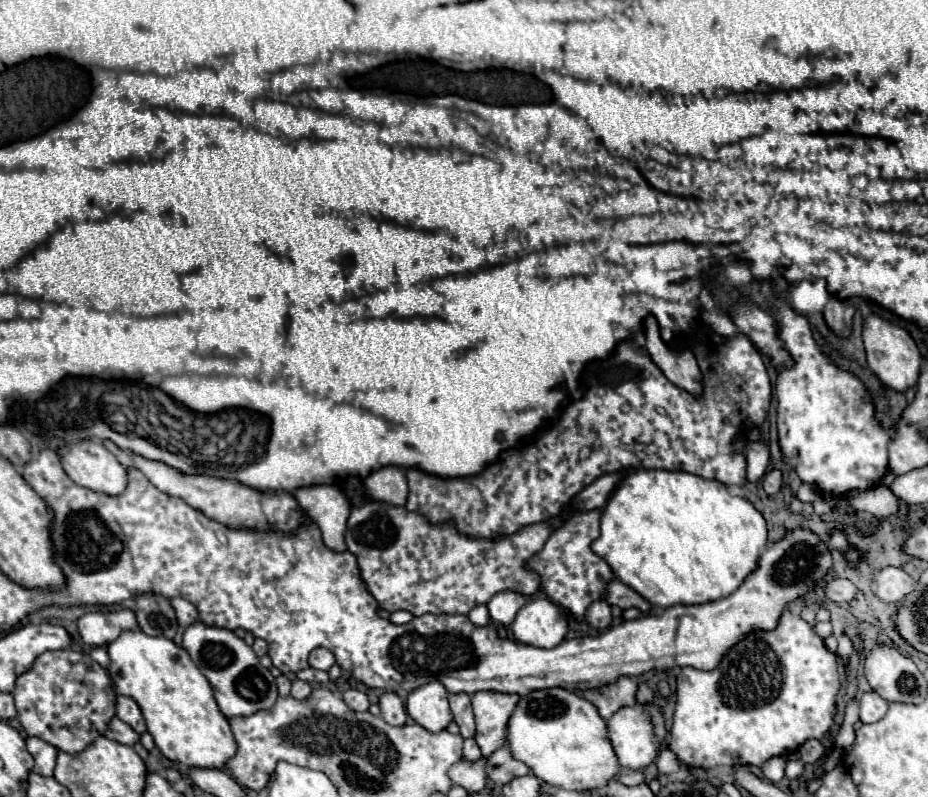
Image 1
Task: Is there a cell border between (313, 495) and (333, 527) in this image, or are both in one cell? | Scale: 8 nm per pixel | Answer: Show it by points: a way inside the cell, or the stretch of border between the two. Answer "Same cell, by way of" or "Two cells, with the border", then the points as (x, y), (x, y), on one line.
Same cell, by way of (333, 505)

